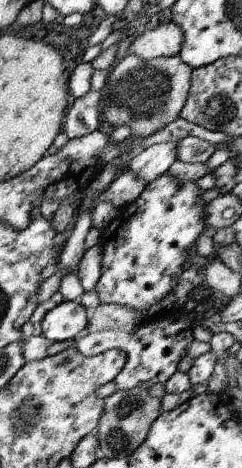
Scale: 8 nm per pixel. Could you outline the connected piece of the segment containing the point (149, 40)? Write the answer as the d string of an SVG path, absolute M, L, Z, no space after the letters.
M173 22L162 24L152 31L145 31L137 41L133 43L132 53L149 61L159 58L161 55L171 55L179 52L183 41L183 33Z

